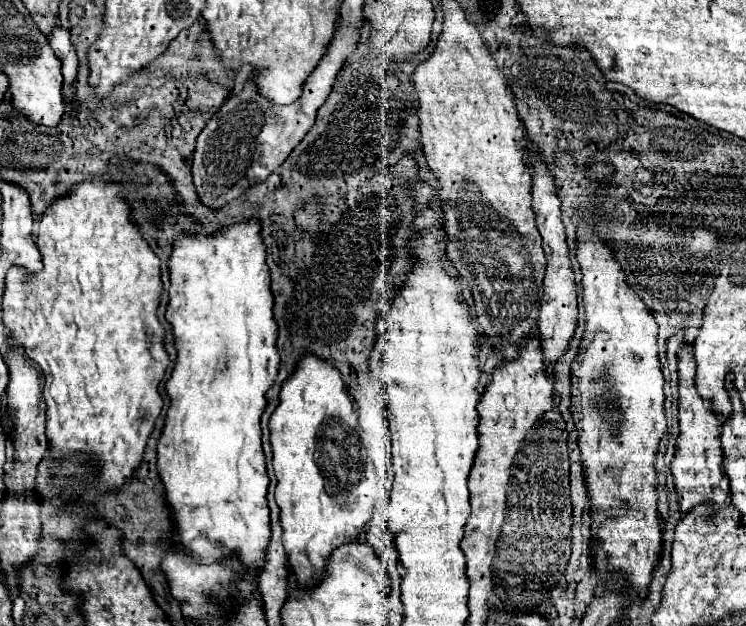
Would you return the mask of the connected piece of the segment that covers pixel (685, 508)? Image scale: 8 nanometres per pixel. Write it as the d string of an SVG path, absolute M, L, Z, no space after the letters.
M684 345L678 359L680 373L680 443L676 443L676 455L672 459L672 475L674 487L678 493L678 505L682 513L688 513L696 505L714 503L726 505L730 497L730 485L722 467L722 447L720 447L720 421L712 413L710 403L706 403L696 387L694 387L694 357L690 355L690 347Z

